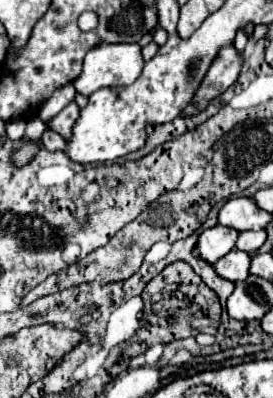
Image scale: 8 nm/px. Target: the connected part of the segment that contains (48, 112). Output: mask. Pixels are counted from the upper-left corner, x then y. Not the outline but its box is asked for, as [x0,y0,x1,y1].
[37,84,75,122]

